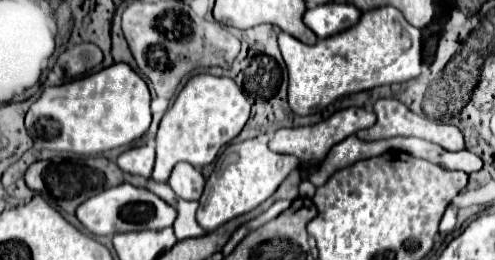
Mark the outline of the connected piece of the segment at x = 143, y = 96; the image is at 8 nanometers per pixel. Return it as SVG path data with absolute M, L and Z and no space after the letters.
M113 64L85 78L49 86L29 108L25 126L33 142L47 150L95 156L141 138L151 124L149 88L129 64Z

